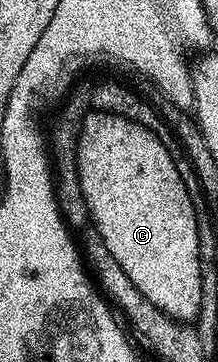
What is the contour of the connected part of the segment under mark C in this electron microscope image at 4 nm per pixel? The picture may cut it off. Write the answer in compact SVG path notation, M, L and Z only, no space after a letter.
M105 109L91 110L83 119L82 130L78 133L78 180L80 189L84 193L89 222L92 224L93 230L100 233L104 245L108 245L108 253L112 253L112 257L116 257L116 265L120 265L120 269L124 269L124 273L128 273L128 281L132 281L132 285L136 289L140 289L140 293L144 297L148 297L148 301L152 301L152 305L159 307L163 315L168 315L175 321L197 320L198 312L202 310L202 257L198 254L200 237L196 225L196 209L192 209L192 197L188 193L188 189L184 189L180 169L176 169L176 161L168 153L168 149L160 141L160 137L156 137L154 131L150 131L144 125L131 119L112 115Z

